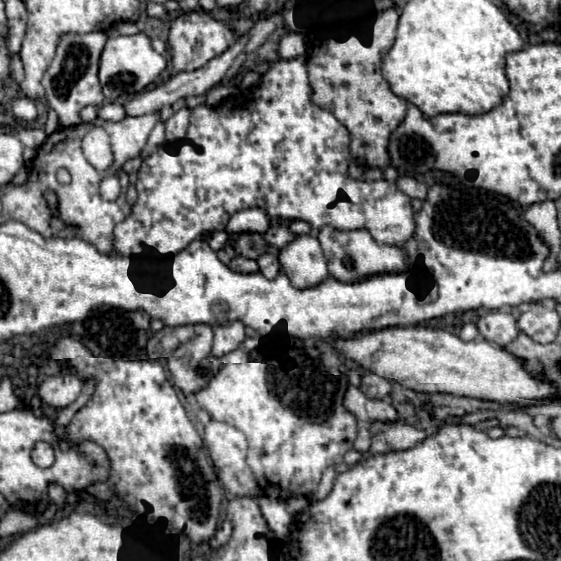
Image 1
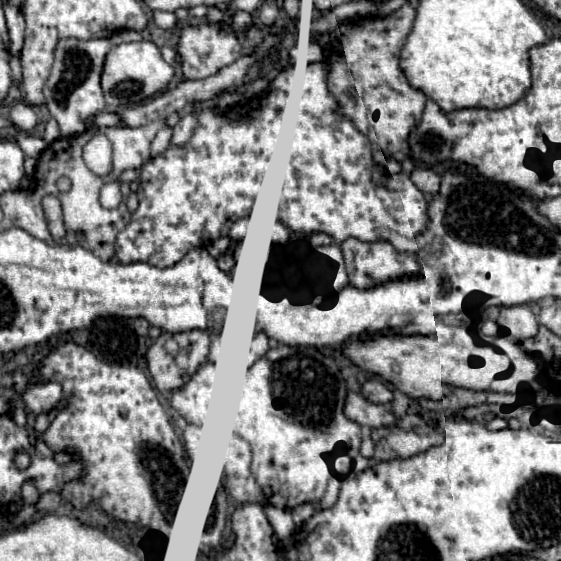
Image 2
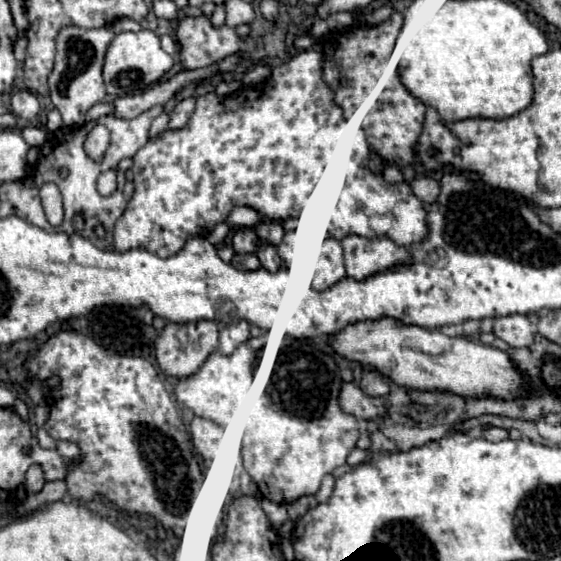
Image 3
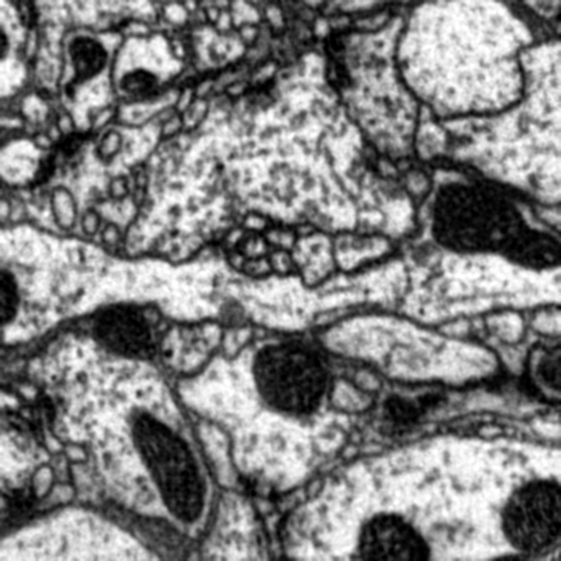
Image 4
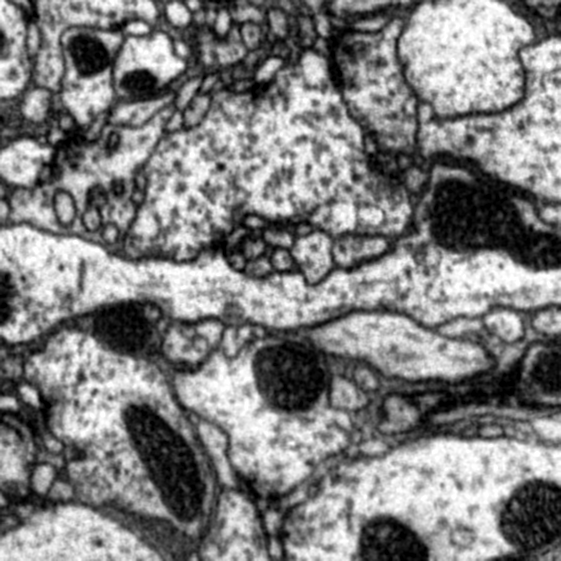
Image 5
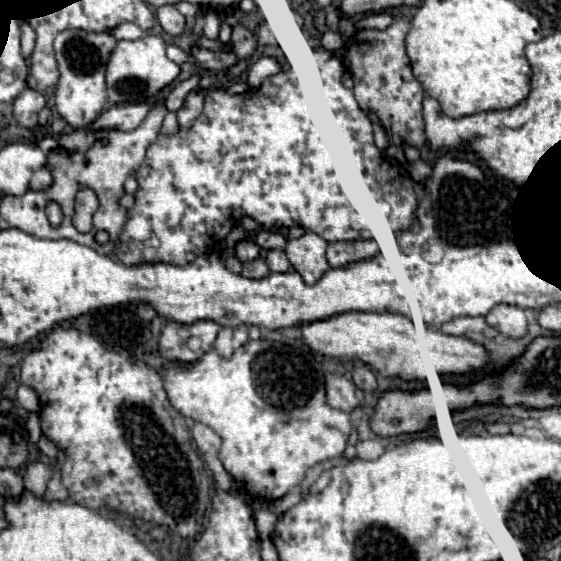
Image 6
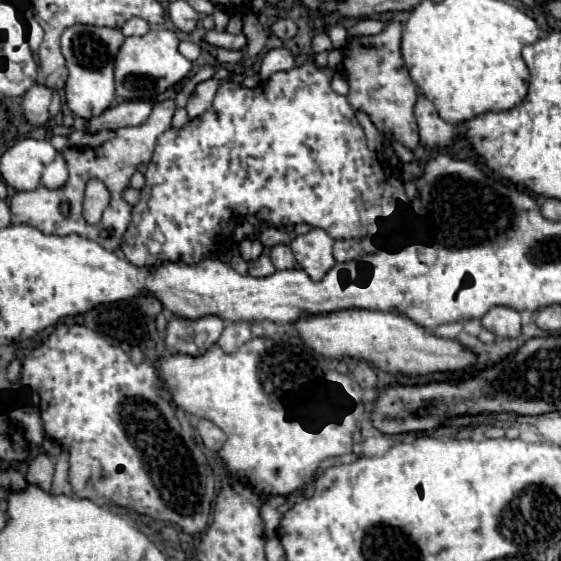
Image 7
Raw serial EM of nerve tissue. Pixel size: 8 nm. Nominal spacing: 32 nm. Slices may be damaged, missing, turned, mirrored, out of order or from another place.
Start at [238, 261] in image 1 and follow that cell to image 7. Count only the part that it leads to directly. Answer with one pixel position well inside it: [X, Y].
[263, 267]

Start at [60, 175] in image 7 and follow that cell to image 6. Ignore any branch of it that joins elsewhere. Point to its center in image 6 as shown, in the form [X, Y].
[42, 180]

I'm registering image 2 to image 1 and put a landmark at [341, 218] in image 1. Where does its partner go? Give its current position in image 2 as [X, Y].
[363, 229]

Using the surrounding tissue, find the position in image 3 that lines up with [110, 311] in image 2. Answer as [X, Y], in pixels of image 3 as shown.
[110, 301]

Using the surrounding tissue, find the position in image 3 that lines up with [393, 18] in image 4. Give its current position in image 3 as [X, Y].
[391, 17]

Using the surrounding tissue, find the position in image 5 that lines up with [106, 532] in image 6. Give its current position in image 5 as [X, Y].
[111, 529]

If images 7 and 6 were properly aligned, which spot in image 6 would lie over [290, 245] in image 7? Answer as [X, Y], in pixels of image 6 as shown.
[284, 248]

